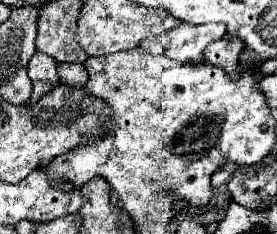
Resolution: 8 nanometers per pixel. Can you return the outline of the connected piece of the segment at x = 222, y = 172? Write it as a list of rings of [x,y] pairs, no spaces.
[[[227,163],[227,165],[223,165],[223,169],[219,169],[217,173],[213,173],[211,175],[211,185],[213,187],[219,187],[219,185],[223,185],[229,177],[231,177],[231,173],[237,169],[237,165],[233,165],[233,163]]]

